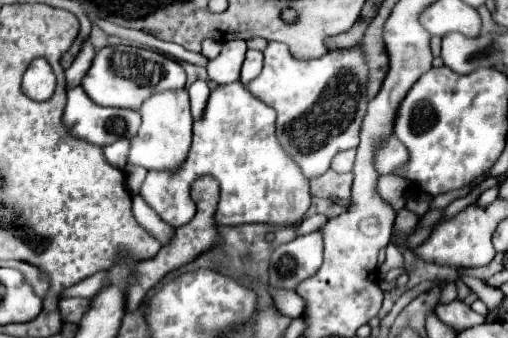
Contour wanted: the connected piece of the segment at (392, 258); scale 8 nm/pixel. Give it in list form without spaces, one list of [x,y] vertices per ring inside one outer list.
[[[393,244],[387,246],[387,260],[379,270],[381,270],[381,274],[387,274],[389,268],[405,268],[405,262],[403,262],[403,256],[401,256],[399,248],[393,246]]]

